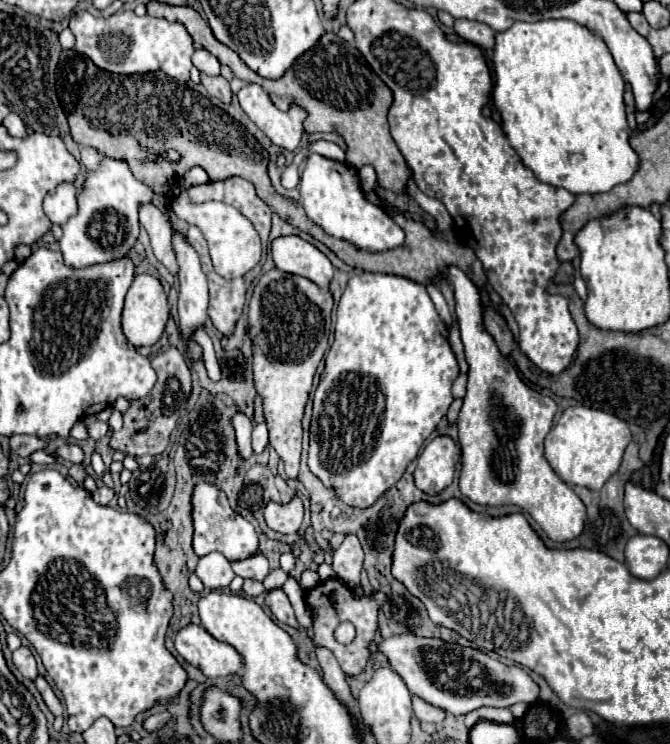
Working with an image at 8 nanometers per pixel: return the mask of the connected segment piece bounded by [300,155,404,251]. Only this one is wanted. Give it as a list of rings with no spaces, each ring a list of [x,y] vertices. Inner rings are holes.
[[[310,155],[300,179],[300,193],[306,215],[328,235],[342,237],[368,251],[394,249],[404,241],[404,231],[378,205],[364,199],[356,169],[348,163],[336,163],[320,155]]]

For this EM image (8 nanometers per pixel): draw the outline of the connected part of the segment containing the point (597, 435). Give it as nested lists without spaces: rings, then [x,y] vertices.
[[[584,405],[568,407],[544,441],[544,455],[554,471],[568,483],[580,485],[590,491],[600,491],[602,485],[618,471],[626,445],[632,435],[626,421],[600,409]]]

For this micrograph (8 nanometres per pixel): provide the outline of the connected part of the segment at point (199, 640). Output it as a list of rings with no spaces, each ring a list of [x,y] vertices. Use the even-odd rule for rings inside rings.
[[[186,625],[178,631],[174,641],[176,651],[206,677],[236,675],[244,663],[236,661],[236,649],[228,643],[216,641],[204,627]]]

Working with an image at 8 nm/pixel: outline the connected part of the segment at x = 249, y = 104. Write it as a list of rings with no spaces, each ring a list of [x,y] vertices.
[[[248,83],[242,91],[238,91],[238,101],[256,127],[262,129],[280,149],[298,149],[304,135],[304,119],[308,117],[304,107],[294,103],[288,111],[280,111],[274,107],[268,93],[254,83]]]

